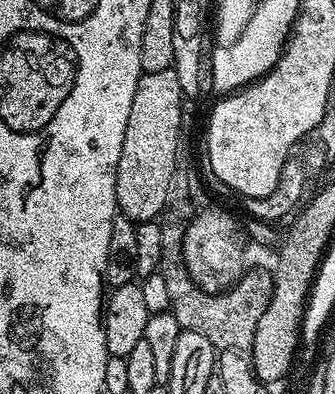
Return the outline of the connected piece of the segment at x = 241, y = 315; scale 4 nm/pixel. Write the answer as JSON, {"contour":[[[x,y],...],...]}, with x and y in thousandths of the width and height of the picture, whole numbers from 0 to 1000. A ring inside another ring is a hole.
{"contour":[[[522,482],[487,530],[499,543],[499,563],[472,556],[481,579],[481,660],[469,690],[493,711],[510,764],[507,789],[528,802],[537,838],[600,843],[600,853],[612,853],[612,863],[624,863],[645,891],[746,893],[755,883],[755,853],[767,853],[767,820],[779,815],[791,782],[803,782],[803,761],[815,761],[821,698],[806,683],[740,683],[699,726],[660,746],[627,746],[594,728],[564,701],[546,657],[546,612],[570,566],[558,553],[558,513],[546,513],[546,503],[567,500],[570,492],[546,492],[546,482]]]}

